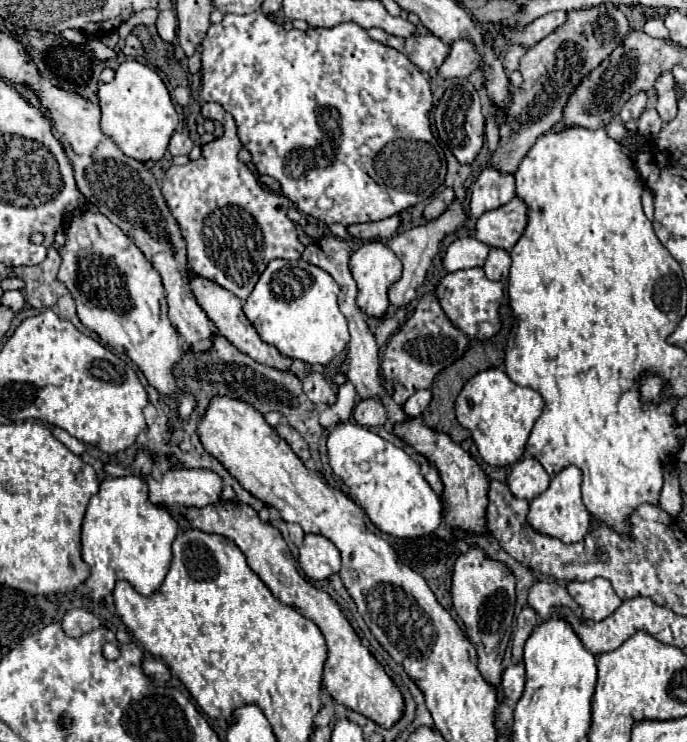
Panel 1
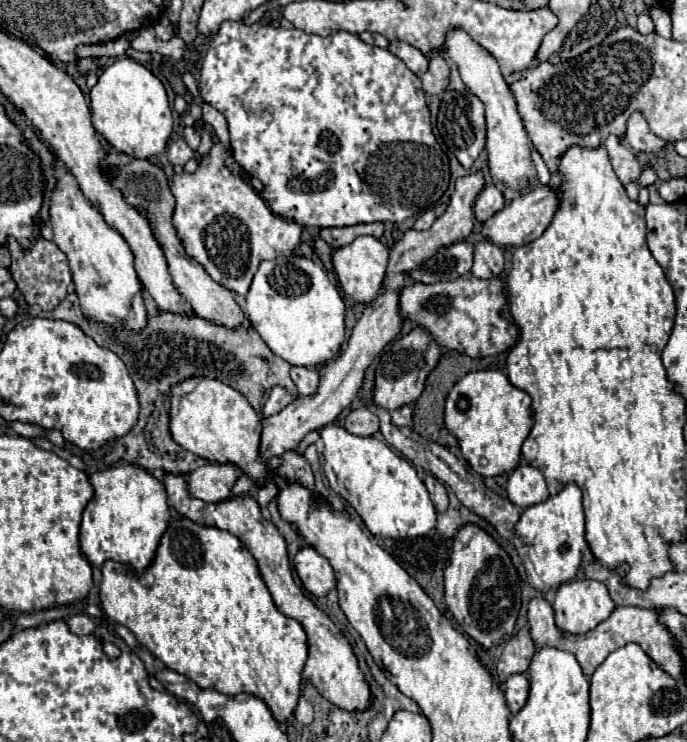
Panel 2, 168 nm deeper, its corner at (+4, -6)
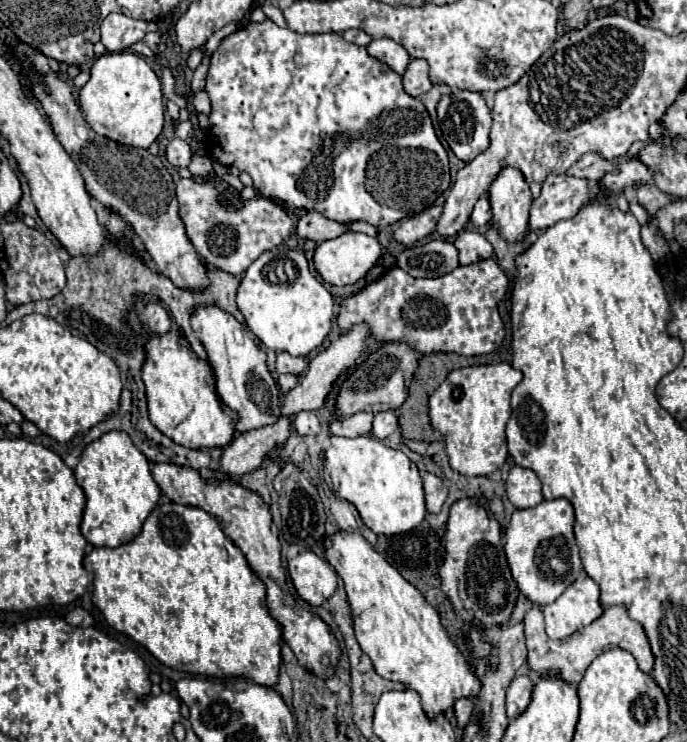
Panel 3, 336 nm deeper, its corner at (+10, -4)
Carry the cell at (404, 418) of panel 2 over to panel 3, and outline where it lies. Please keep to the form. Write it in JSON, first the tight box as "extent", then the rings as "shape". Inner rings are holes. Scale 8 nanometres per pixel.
{"extent":[371,412,397,440],"shape":[[[379,412],[375,414],[375,420],[373,420],[373,430],[371,434],[379,440],[391,436],[393,432],[397,430],[397,414],[395,412]]]}

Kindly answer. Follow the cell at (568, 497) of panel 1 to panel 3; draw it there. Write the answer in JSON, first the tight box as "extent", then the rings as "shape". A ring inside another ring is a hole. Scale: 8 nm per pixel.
{"extent":[505,498,583,606],"shape":[[[565,498],[541,502],[529,510],[515,510],[505,528],[505,554],[511,576],[519,592],[537,606],[555,602],[567,586],[571,586],[583,570],[579,550],[573,536],[573,506]]]}

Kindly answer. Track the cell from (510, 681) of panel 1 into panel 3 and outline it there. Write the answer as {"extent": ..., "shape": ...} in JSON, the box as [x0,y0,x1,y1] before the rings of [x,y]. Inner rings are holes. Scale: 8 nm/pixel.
{"extent":[507,676,533,720],"shape":[[[515,676],[507,688],[507,716],[509,720],[515,720],[519,714],[525,712],[525,708],[531,702],[533,682],[529,676]]]}

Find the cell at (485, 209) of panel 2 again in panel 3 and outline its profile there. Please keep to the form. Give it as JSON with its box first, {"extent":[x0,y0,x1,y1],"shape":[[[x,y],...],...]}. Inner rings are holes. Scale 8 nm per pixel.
{"extent":[471,196,491,226],"shape":[[[481,196],[471,212],[471,224],[473,226],[485,226],[491,220],[491,206],[489,206],[489,198]]]}

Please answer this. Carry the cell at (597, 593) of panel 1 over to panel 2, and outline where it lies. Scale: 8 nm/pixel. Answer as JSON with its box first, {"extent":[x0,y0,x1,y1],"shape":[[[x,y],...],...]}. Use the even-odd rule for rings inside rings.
{"extent":[553,578,615,634],"shape":[[[583,578],[561,584],[553,608],[555,622],[561,630],[585,634],[611,616],[615,602],[603,582]]]}

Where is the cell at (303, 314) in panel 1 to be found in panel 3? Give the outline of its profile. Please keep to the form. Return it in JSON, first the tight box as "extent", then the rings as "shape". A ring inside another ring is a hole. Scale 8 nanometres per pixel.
{"extent":[237,248,333,356],"shape":[[[277,248],[263,252],[241,278],[237,288],[237,306],[245,316],[249,330],[275,352],[307,356],[329,334],[333,324],[333,296],[311,274],[303,250]]]}

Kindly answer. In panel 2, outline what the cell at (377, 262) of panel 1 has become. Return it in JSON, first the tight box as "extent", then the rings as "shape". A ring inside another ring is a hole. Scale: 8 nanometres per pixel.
{"extent":[333,236,389,304],"shape":[[[359,236],[355,238],[355,242],[339,248],[333,254],[333,266],[335,266],[335,274],[337,274],[337,280],[341,282],[343,292],[349,294],[355,302],[369,304],[381,288],[385,268],[387,268],[387,258],[389,258],[387,248],[373,236]]]}

